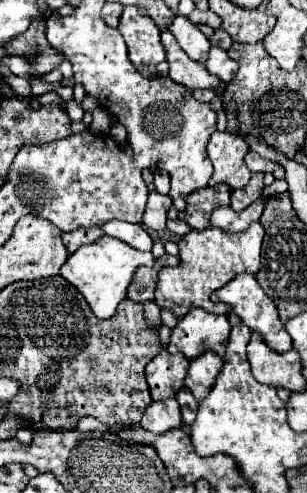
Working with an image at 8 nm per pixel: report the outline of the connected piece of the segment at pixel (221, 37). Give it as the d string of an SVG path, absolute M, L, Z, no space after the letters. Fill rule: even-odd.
M217 29L215 31L215 35L209 39L211 41L211 45L219 45L219 47L223 47L223 49L229 49L231 47L231 37L229 37L229 33L225 31L225 29Z

